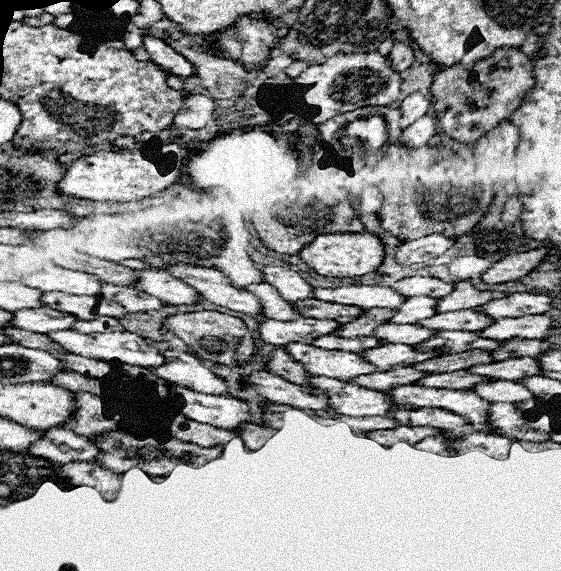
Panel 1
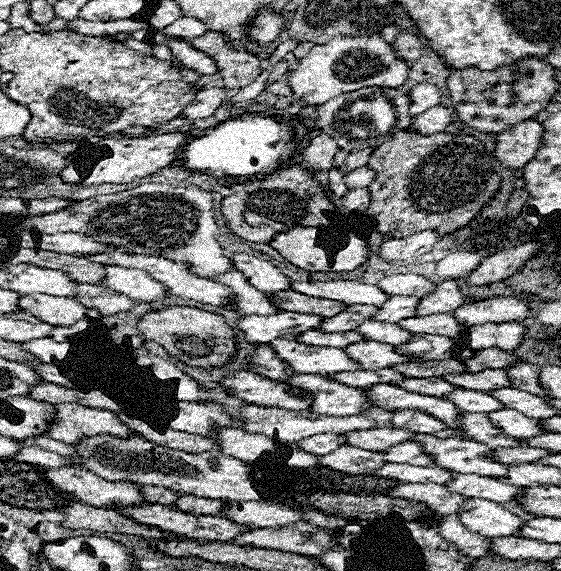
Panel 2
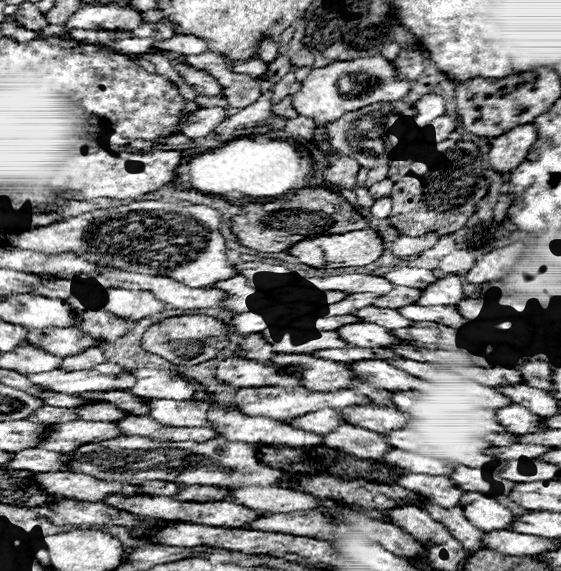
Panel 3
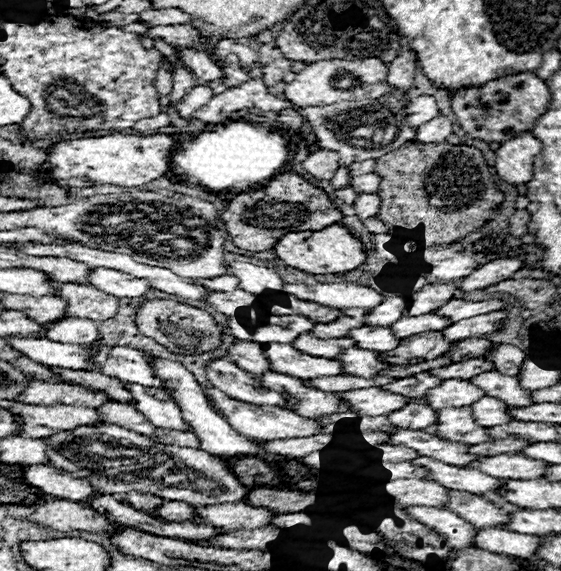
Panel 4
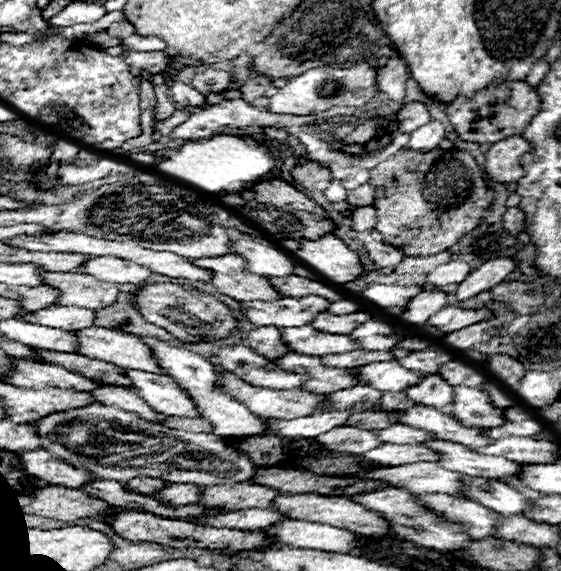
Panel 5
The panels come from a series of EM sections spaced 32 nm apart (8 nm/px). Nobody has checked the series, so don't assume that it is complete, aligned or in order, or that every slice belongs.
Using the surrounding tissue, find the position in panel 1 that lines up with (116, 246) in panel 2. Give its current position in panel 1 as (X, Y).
(140, 252)

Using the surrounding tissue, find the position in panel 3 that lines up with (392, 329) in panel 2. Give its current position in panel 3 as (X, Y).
(395, 315)

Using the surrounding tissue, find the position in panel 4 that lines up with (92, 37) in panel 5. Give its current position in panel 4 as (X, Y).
(101, 16)

